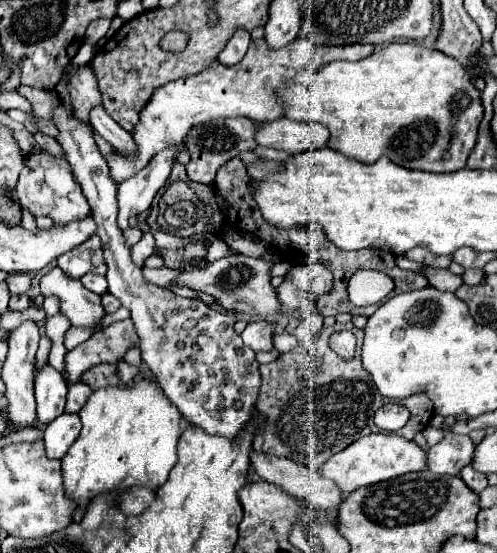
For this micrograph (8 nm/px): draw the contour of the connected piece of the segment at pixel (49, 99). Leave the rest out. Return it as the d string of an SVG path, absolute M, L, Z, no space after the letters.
M20 86L18 92L32 102L36 116L40 116L44 120L52 120L52 112L60 104L58 92L54 92L54 90L36 90L36 88L30 88L30 86L24 86L24 88Z

